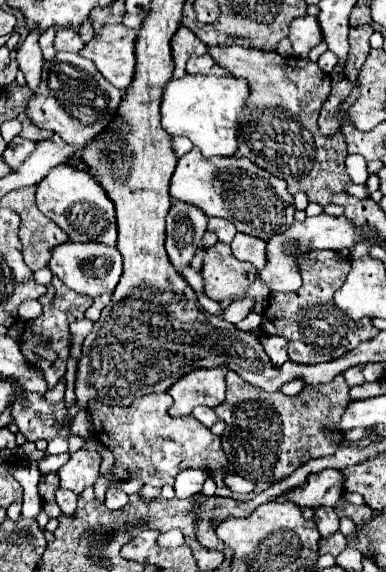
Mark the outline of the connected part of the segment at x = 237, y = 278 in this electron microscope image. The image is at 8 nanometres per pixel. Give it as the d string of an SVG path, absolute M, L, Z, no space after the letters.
M216 242L206 250L202 262L204 294L218 302L228 296L244 298L246 290L254 282L254 272L252 264L244 264L232 256L228 244Z

